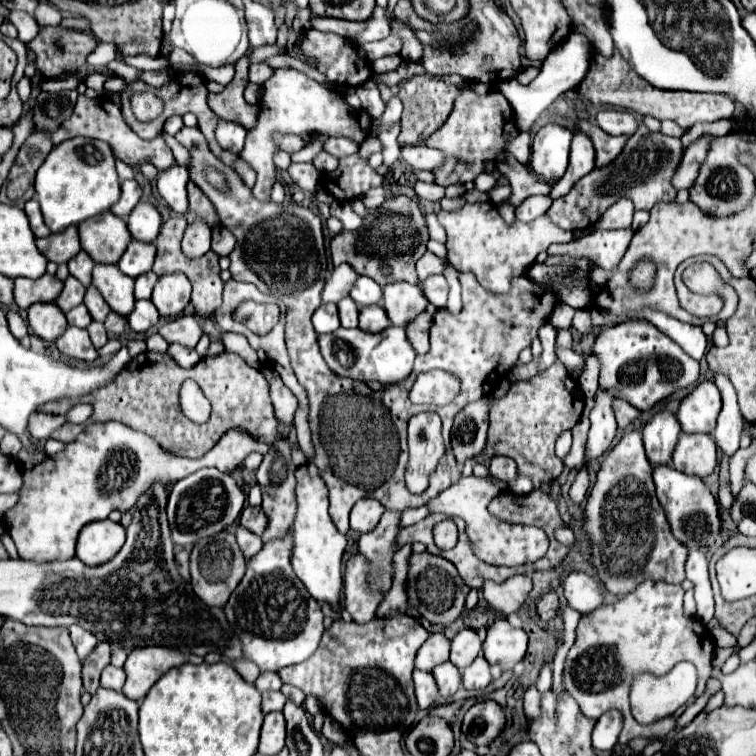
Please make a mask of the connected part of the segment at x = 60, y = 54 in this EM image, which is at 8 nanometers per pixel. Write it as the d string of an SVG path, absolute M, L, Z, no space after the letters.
M42 27L40 35L28 43L36 53L38 71L56 79L64 73L78 71L86 65L86 57L96 49L96 39L90 33L64 29L64 27Z

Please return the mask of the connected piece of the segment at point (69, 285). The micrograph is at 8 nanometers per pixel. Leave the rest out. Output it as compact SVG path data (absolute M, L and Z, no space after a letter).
M70 275L70 277L64 281L64 291L62 291L60 297L56 299L56 305L58 305L64 313L68 313L72 307L76 307L76 305L82 303L84 291L86 291L86 287L80 285L80 283Z

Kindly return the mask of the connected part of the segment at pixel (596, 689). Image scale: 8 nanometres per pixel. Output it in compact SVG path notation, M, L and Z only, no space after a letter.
M644 581L636 591L628 593L620 601L582 615L578 623L576 643L566 657L564 689L578 701L582 713L590 719L598 719L608 709L620 709L624 715L620 743L628 743L634 737L664 739L676 727L676 719L680 717L678 711L652 725L640 725L632 719L628 695L636 675L690 661L698 669L698 695L702 695L706 679L710 677L714 645L704 645L704 639L694 633L694 621L686 619L682 613L682 597L684 589L680 585Z

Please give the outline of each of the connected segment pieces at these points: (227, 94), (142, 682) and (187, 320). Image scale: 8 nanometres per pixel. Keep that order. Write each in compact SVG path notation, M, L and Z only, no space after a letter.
M244 55L236 63L236 75L224 87L222 93L208 93L208 105L220 119L234 121L244 125L246 129L252 129L258 121L260 107L246 103L244 99L246 85L248 85L248 55Z
M140 647L134 649L126 663L126 683L122 693L134 701L142 701L150 687L172 667L186 663L186 657L178 649L170 647Z
M184 315L184 317L178 317L170 323L166 323L164 327L160 327L160 335L168 343L180 343L186 347L196 347L198 339L202 335L202 327L198 325L198 321L192 315Z

